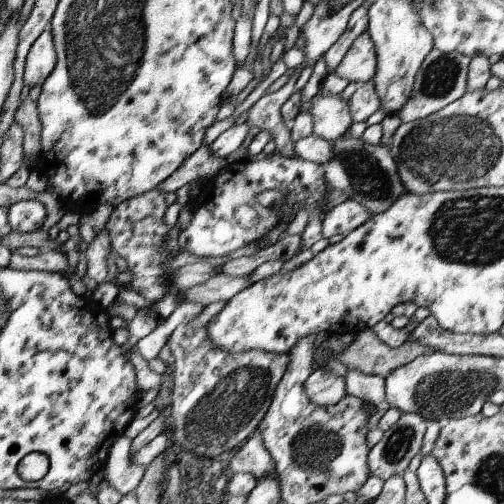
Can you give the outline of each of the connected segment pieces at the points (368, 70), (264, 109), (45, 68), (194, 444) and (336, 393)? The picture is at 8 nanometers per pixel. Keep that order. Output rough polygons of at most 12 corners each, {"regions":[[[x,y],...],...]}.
{"regions":[[[367,32],[353,40],[335,70],[349,82],[367,84],[377,70]],[[299,64],[289,82],[273,94],[259,98],[245,116],[251,128],[267,130],[281,156],[293,156],[289,124],[279,108],[291,96]],[[47,26],[29,48],[23,84],[43,84],[55,68],[51,30]],[[177,326],[173,440],[217,456],[253,436],[289,354],[225,354]],[[327,366],[313,370],[303,392],[315,406],[335,406],[345,378]]]}

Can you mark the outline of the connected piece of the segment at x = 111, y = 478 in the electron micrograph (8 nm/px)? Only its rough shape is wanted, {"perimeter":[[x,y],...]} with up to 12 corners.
{"perimeter":[[119,436],[107,456],[105,480],[127,496],[139,488],[143,466],[129,462],[131,442]]}

